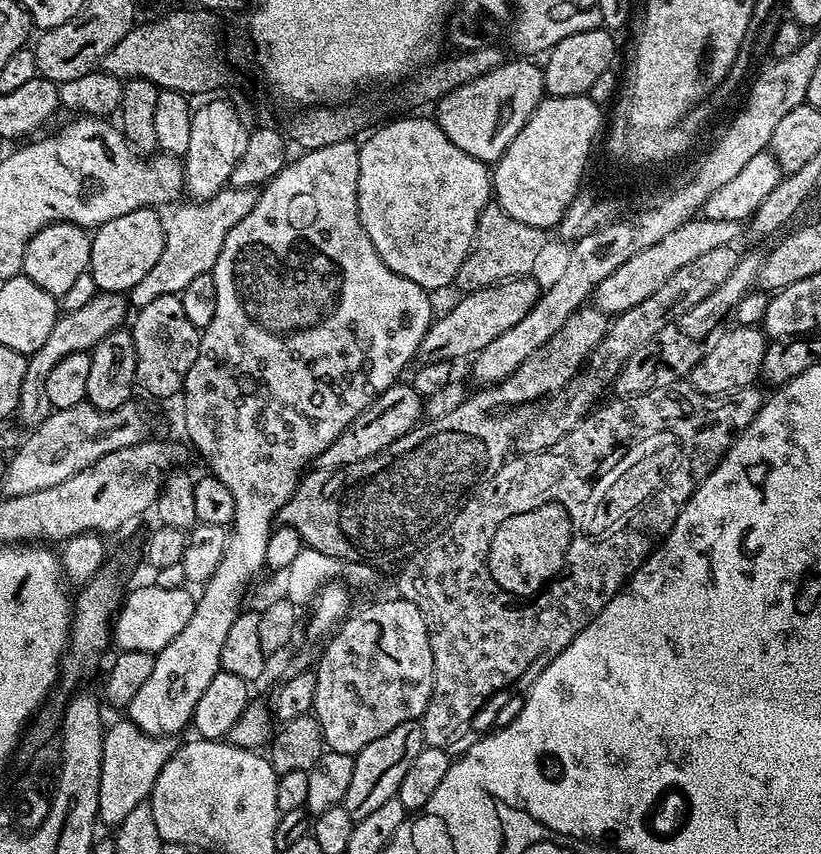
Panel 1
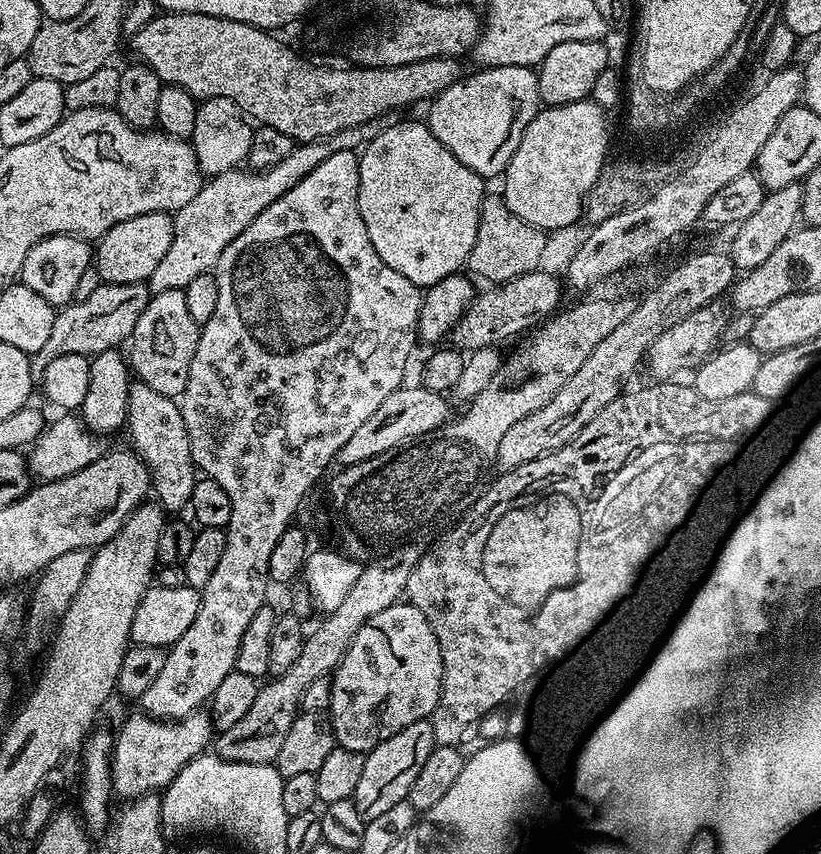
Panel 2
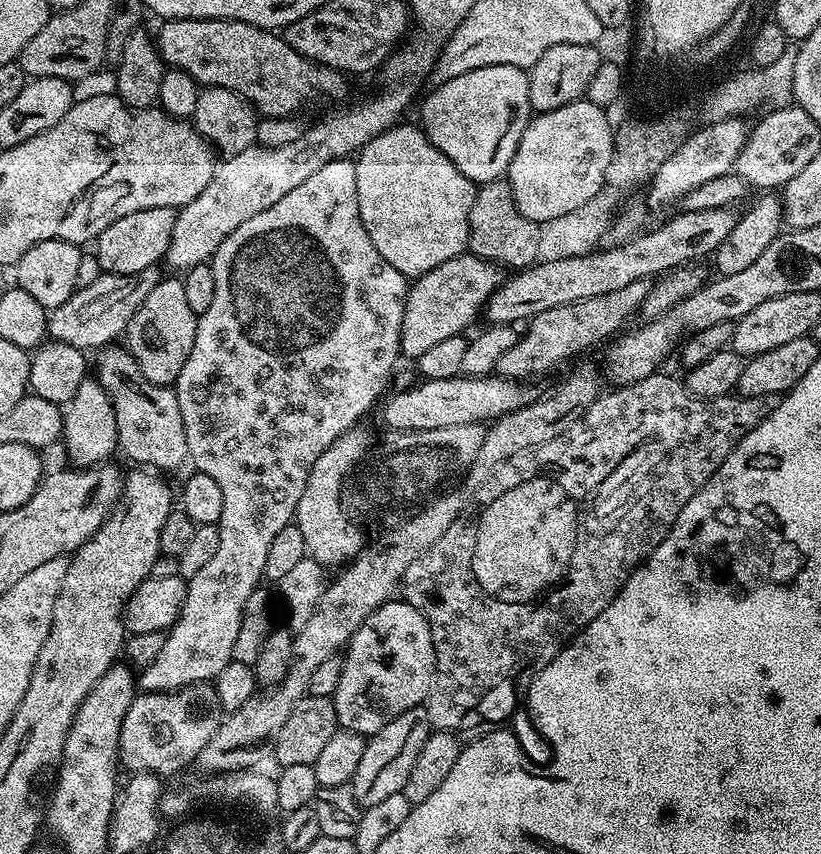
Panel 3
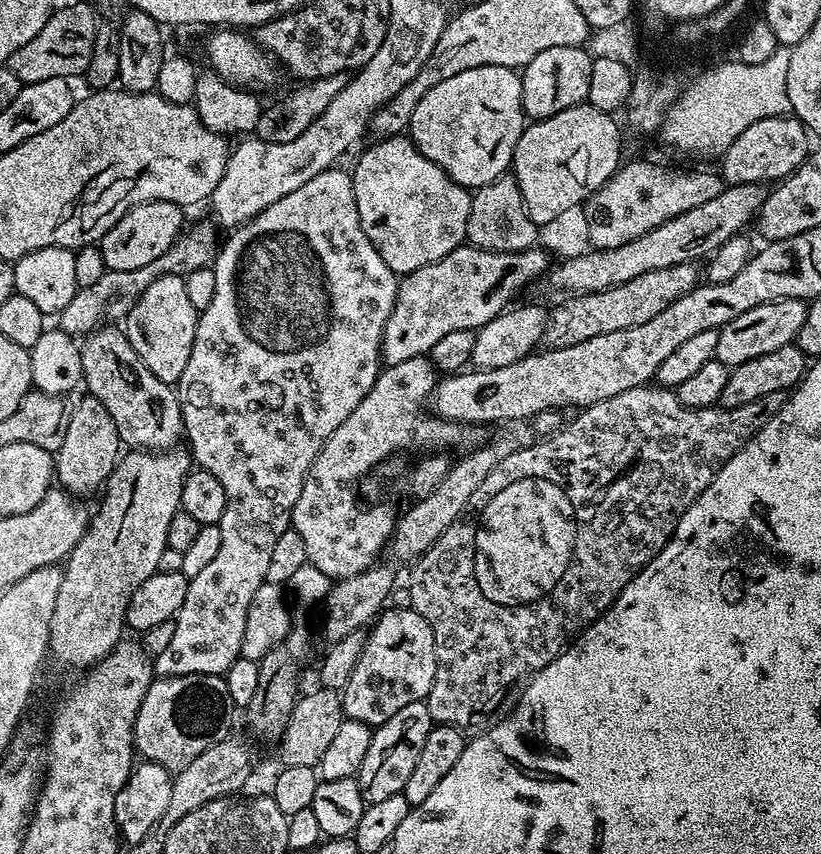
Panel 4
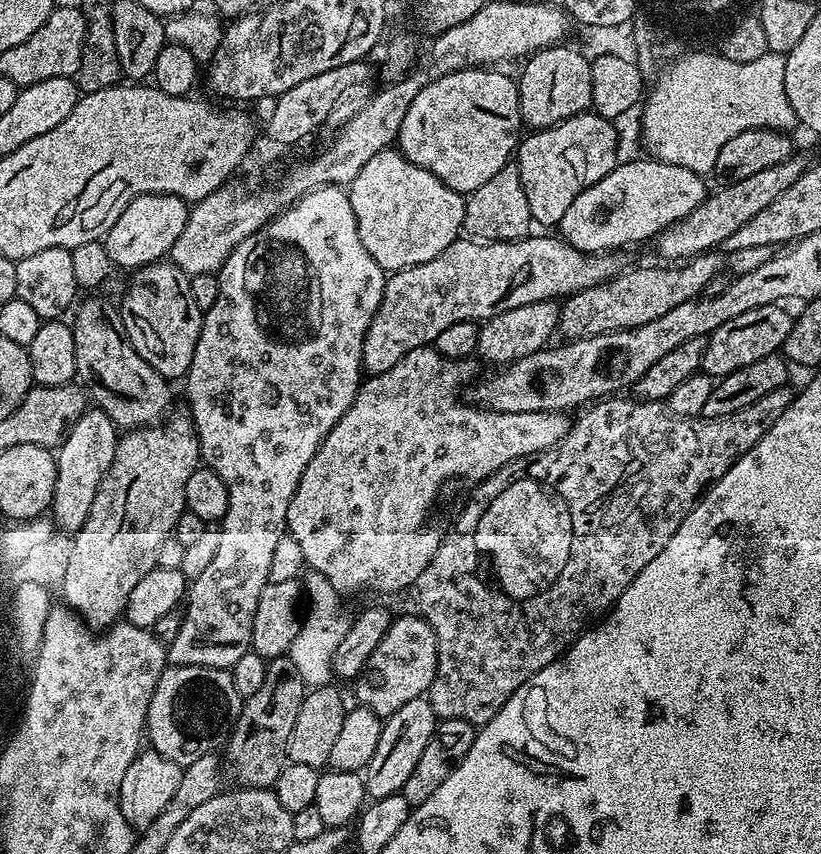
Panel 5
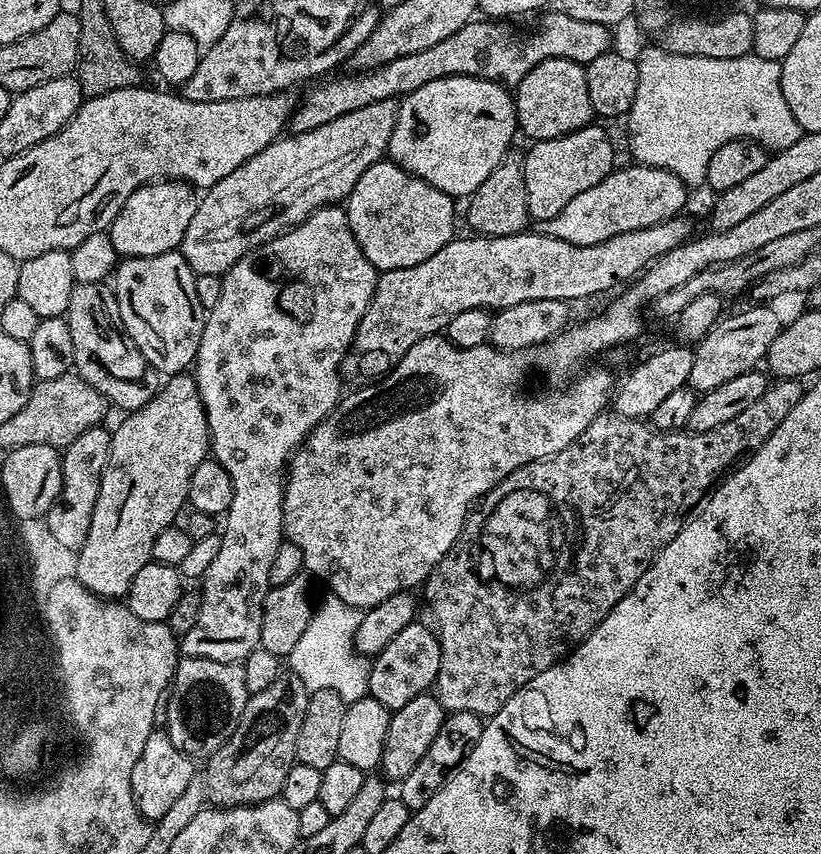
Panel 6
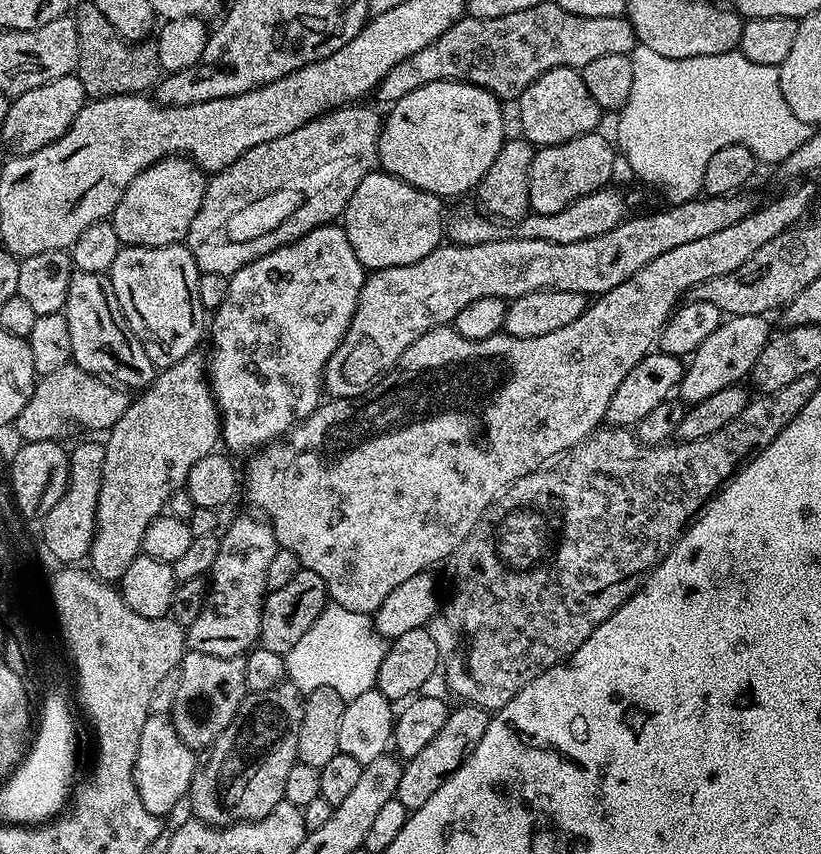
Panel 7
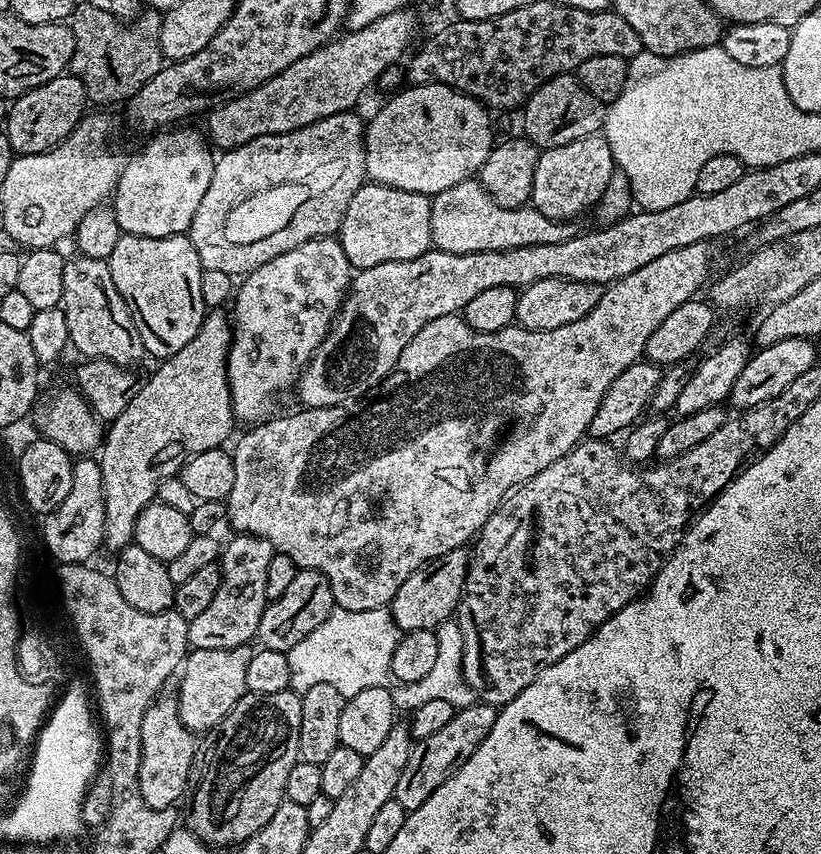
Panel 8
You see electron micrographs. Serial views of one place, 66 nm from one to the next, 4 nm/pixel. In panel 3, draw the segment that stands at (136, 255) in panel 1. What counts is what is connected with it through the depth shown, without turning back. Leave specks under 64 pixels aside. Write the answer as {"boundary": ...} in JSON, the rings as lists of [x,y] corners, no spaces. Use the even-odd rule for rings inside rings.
{"boundary":[[[151,208],[126,214],[118,218],[118,222],[106,226],[106,230],[102,230],[102,234],[94,241],[94,255],[101,273],[138,274],[138,270],[157,267],[168,255],[175,221],[176,212],[173,209]]]}

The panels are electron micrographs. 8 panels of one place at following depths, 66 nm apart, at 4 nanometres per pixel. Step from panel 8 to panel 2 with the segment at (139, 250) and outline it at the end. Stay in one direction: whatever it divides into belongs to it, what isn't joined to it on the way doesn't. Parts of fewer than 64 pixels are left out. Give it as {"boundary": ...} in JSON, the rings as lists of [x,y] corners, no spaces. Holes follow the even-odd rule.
{"boundary":[[[183,288],[155,293],[140,312],[130,337],[132,349],[126,352],[135,379],[158,394],[178,398],[184,392],[194,350],[198,350],[200,330],[201,325],[190,318]]]}

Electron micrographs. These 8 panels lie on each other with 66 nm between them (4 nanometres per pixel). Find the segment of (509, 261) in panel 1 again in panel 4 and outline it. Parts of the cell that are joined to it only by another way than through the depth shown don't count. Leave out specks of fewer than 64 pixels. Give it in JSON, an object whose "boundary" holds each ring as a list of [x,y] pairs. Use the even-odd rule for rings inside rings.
{"boundary":[[[515,175],[499,176],[494,182],[472,192],[466,240],[473,248],[485,248],[491,252],[525,252],[527,248],[537,247],[538,226],[526,210]]]}

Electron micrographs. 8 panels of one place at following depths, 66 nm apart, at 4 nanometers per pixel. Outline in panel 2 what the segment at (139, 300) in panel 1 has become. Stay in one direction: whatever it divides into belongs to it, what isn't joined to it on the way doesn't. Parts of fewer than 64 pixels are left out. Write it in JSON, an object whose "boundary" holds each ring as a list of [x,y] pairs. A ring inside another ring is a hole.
{"boundary":[[[383,119],[370,120],[358,125],[356,128],[342,129],[327,139],[297,143],[290,155],[282,158],[280,162],[269,168],[218,173],[217,176],[211,177],[207,182],[201,183],[198,194],[194,194],[194,198],[190,198],[190,202],[186,202],[186,206],[182,206],[175,212],[172,222],[170,250],[166,250],[162,262],[158,262],[158,270],[154,270],[154,274],[150,274],[150,278],[146,282],[147,287],[153,293],[158,293],[162,290],[184,289],[192,279],[198,278],[198,274],[213,271],[217,262],[220,261],[222,250],[226,250],[226,246],[230,246],[230,242],[234,242],[234,238],[238,238],[238,234],[242,234],[242,230],[246,230],[246,226],[250,222],[254,222],[254,218],[258,214],[262,214],[262,210],[266,210],[266,206],[270,206],[270,202],[274,202],[286,190],[294,187],[310,170],[314,170],[314,166],[318,166],[326,158],[330,158],[330,154],[359,149],[365,142],[373,140],[385,126]]]}

